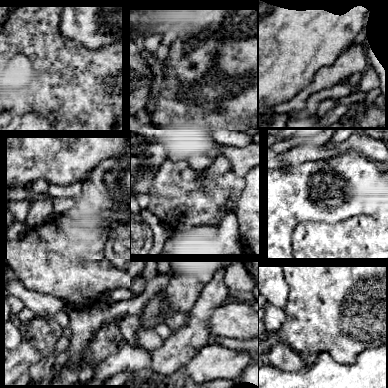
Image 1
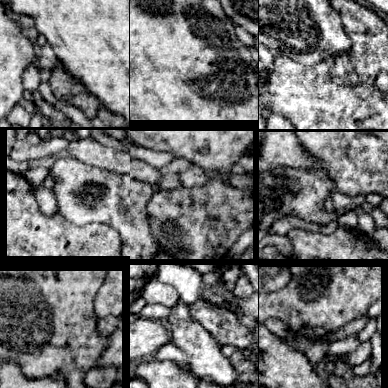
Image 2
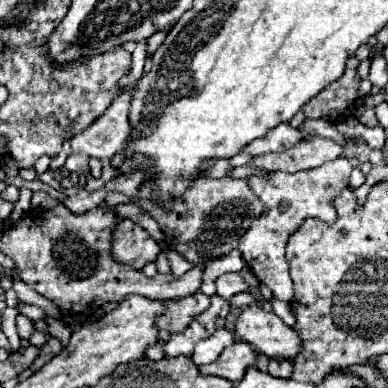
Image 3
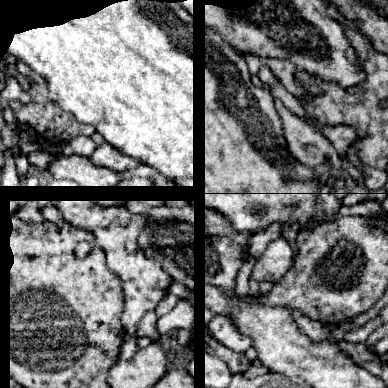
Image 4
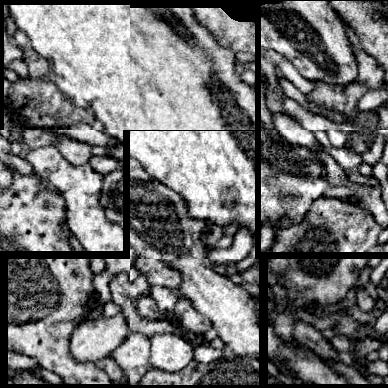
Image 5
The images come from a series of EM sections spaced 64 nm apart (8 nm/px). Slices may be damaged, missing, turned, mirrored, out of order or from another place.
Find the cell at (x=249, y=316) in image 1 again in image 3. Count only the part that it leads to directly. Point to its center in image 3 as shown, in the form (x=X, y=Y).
(x=264, y=330)

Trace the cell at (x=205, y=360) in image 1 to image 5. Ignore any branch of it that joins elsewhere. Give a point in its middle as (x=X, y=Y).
(x=130, y=356)

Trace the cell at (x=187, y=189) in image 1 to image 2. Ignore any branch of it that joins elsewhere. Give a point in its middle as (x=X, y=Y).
(x=198, y=226)

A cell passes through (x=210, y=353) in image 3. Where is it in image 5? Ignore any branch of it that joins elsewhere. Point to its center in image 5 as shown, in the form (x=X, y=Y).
(x=170, y=352)

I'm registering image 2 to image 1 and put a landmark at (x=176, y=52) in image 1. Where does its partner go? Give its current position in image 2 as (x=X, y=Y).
(x=230, y=46)

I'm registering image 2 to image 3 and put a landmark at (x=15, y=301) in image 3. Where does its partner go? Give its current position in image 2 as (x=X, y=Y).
(x=373, y=330)

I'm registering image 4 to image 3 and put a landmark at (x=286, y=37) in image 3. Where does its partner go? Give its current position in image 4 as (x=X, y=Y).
(x=102, y=52)

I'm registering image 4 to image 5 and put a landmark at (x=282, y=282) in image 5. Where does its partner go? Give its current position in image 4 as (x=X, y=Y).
(x=308, y=298)

